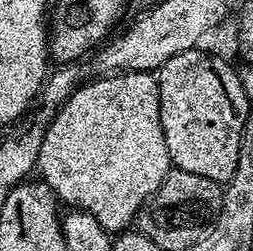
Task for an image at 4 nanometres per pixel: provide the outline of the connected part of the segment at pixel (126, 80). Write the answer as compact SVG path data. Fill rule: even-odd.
M121 71L96 78L100 79L77 87L56 112L44 130L36 165L39 174L44 174L43 182L50 185L61 204L69 203L69 208L85 211L109 233L123 233L137 222L142 208L173 170L160 124L160 84L150 71Z

